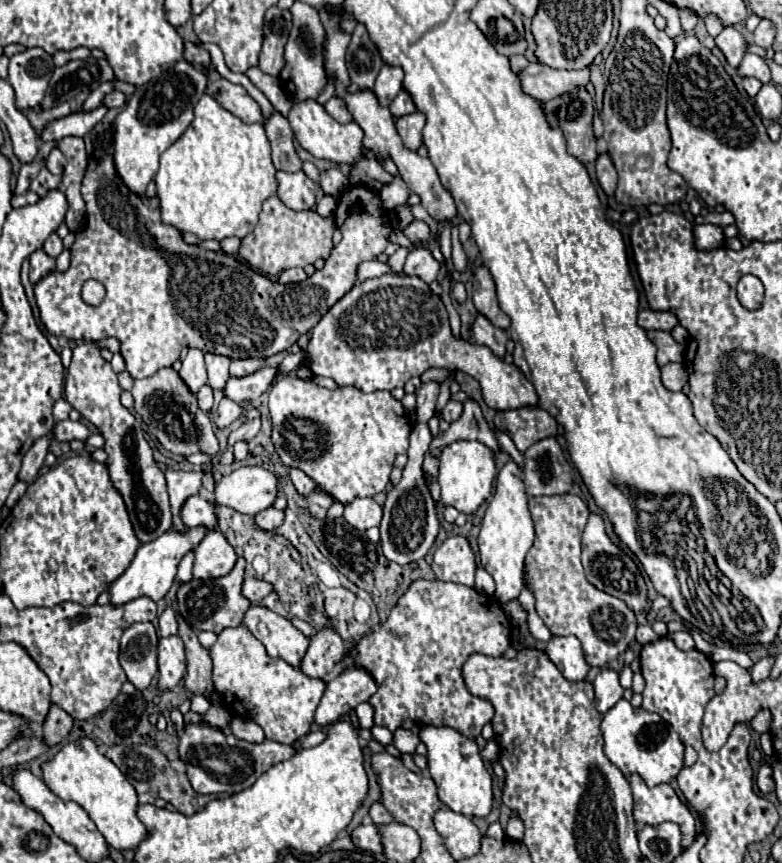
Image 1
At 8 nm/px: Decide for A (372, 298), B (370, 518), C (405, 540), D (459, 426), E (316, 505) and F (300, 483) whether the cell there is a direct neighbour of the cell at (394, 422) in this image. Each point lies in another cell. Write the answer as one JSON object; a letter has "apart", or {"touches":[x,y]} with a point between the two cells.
{"A":{"touches":[363,391]},"B":{"touches":[358,497]},"C":{"touches":[409,438]},"D":"apart","E":{"touches":[325,491]},"F":{"touches":[305,473]}}

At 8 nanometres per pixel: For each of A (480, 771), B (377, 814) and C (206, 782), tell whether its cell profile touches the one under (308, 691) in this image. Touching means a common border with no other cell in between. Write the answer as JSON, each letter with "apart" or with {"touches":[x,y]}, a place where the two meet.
{"A":"apart","B":"apart","C":{"touches":[280,742]}}

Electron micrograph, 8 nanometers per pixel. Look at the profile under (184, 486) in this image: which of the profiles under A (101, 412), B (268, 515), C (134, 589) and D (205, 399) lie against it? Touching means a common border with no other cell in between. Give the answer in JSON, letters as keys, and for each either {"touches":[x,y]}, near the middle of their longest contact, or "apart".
{"A":{"touches":[168,497]},"B":"apart","C":{"touches":[179,531]},"D":"apart"}

